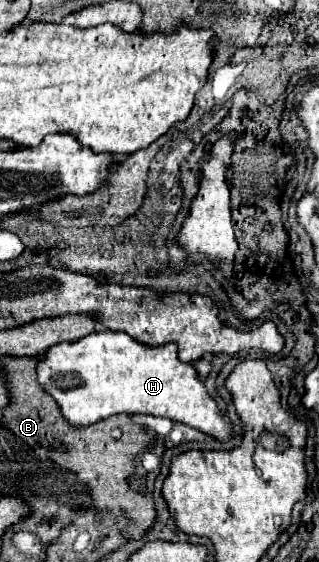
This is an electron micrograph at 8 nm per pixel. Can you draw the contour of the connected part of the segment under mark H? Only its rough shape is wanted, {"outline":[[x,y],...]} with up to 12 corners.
{"outline":[[54,344],[38,382],[72,426],[164,416],[234,436],[178,346]]}

